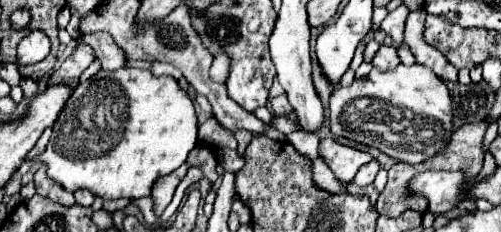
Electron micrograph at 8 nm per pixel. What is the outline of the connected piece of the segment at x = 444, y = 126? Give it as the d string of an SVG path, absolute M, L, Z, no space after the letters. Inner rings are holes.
M398 65L388 71L372 69L350 87L336 87L332 91L328 119L332 135L376 147L398 161L416 165L442 151L450 141L452 99L442 79L428 67ZM358 99L366 99L364 109L358 109Z

